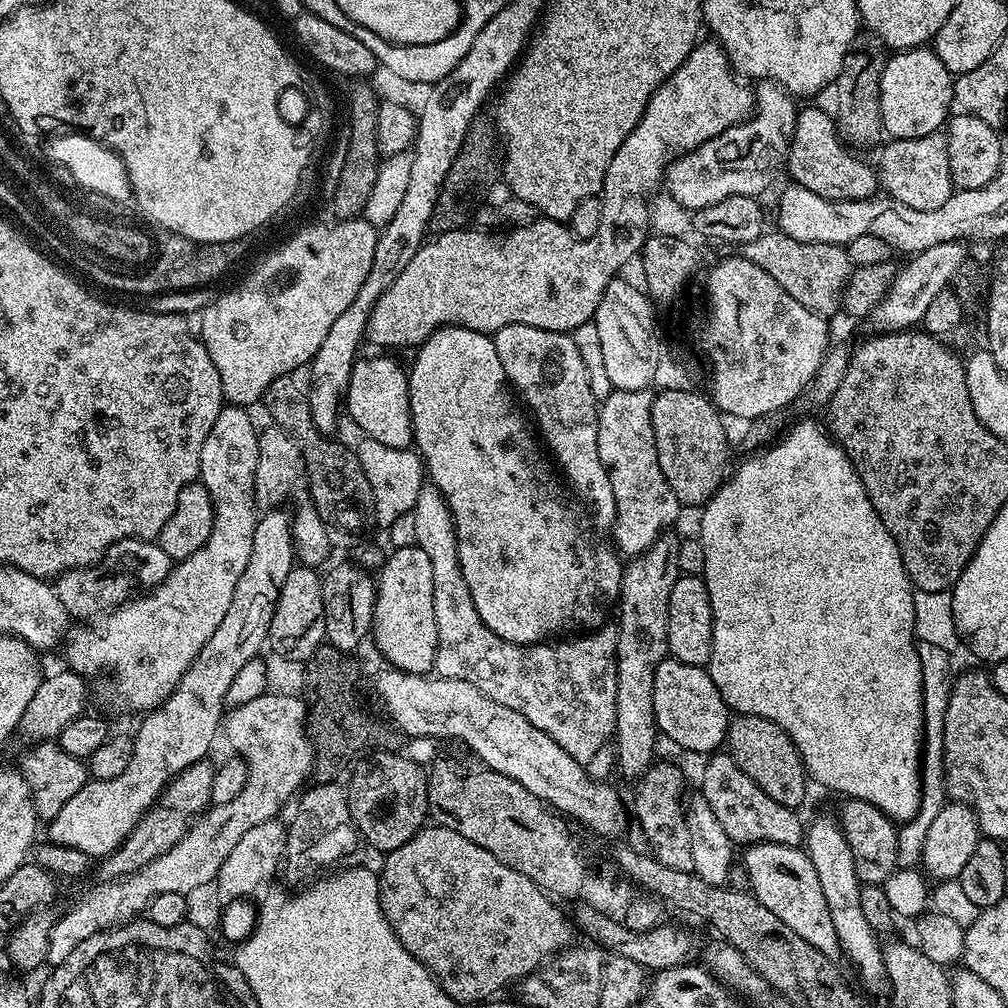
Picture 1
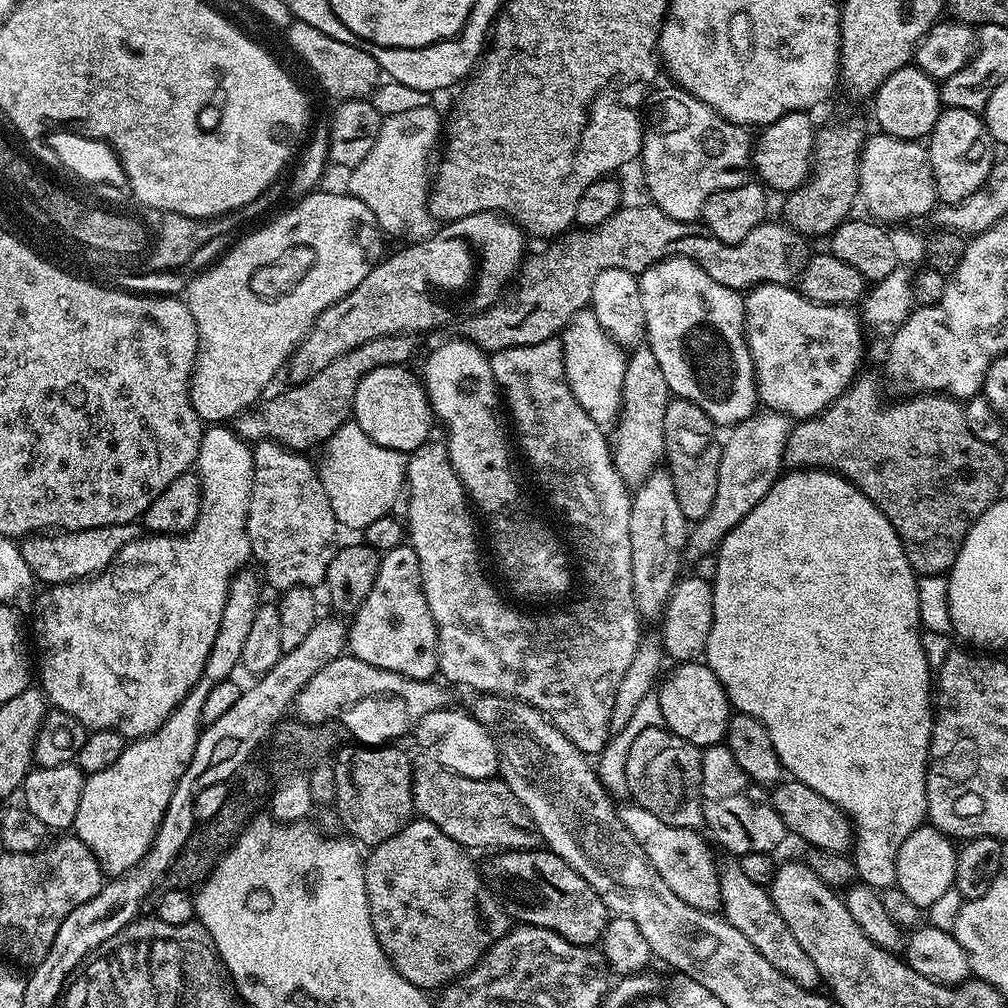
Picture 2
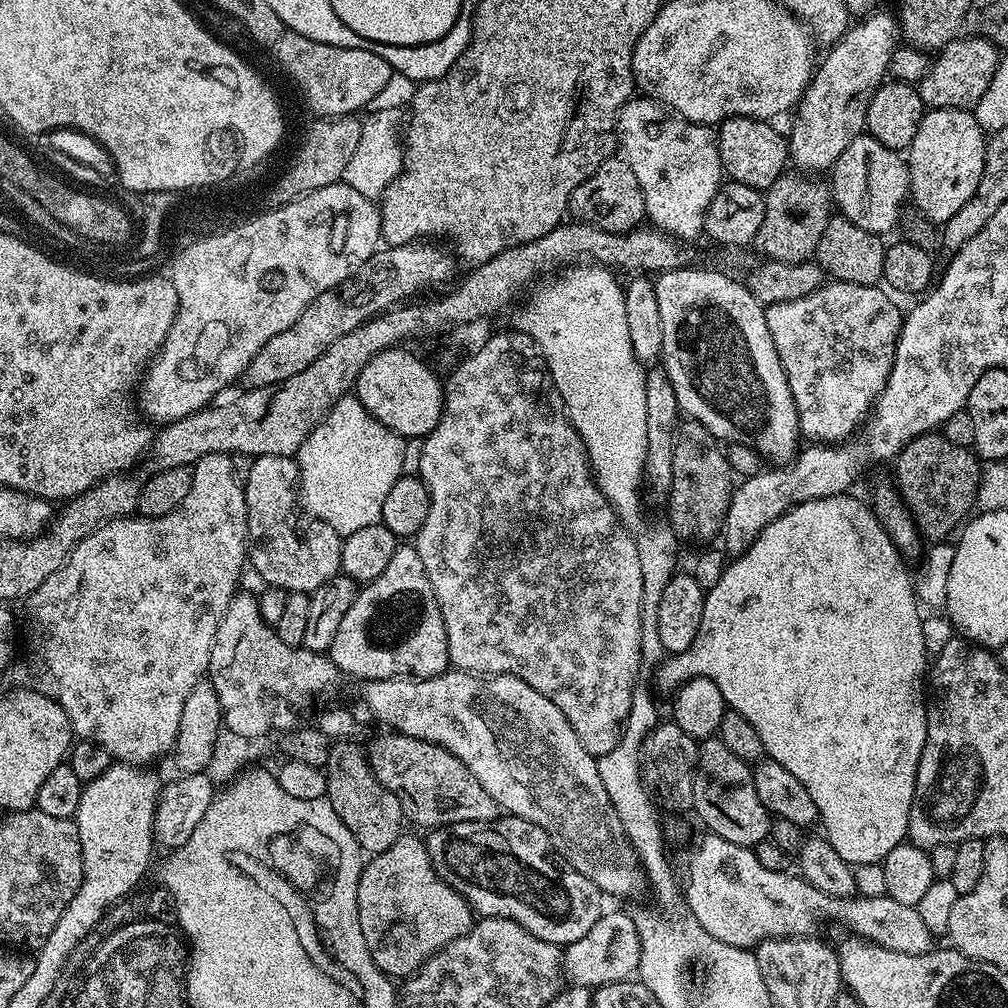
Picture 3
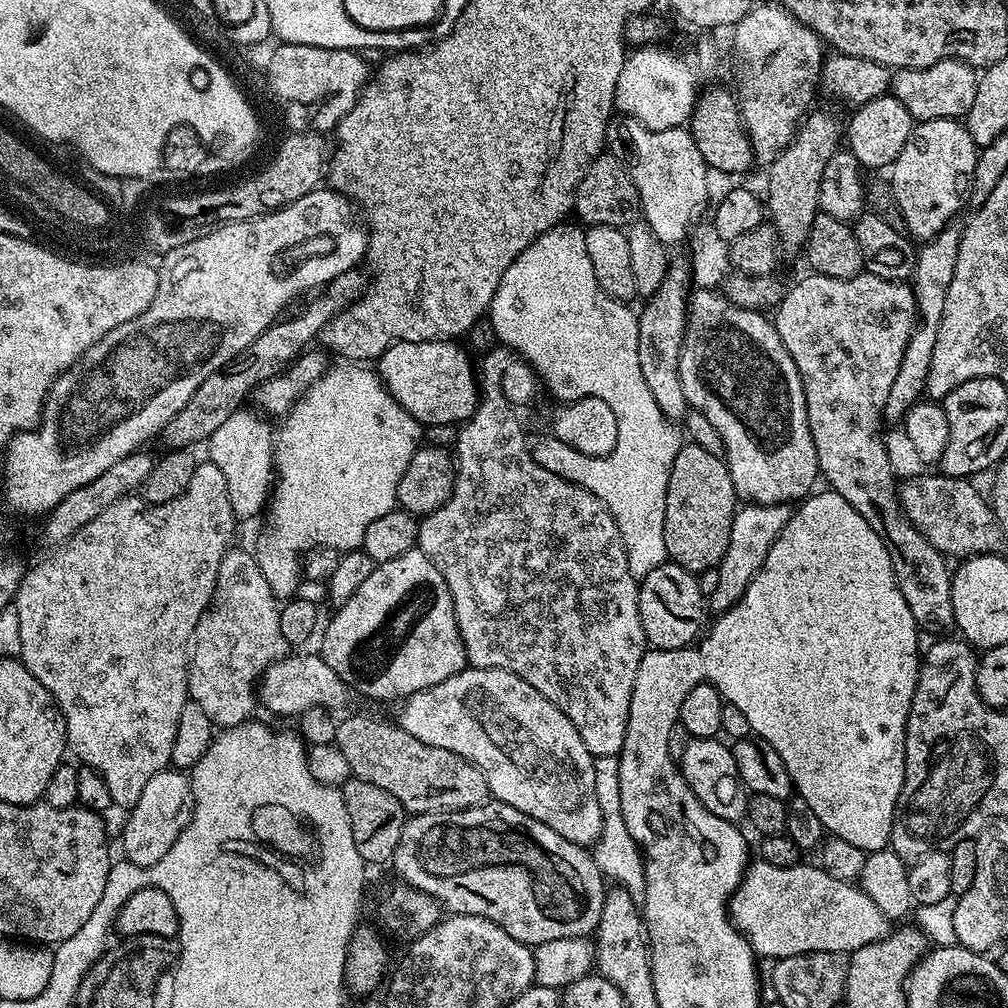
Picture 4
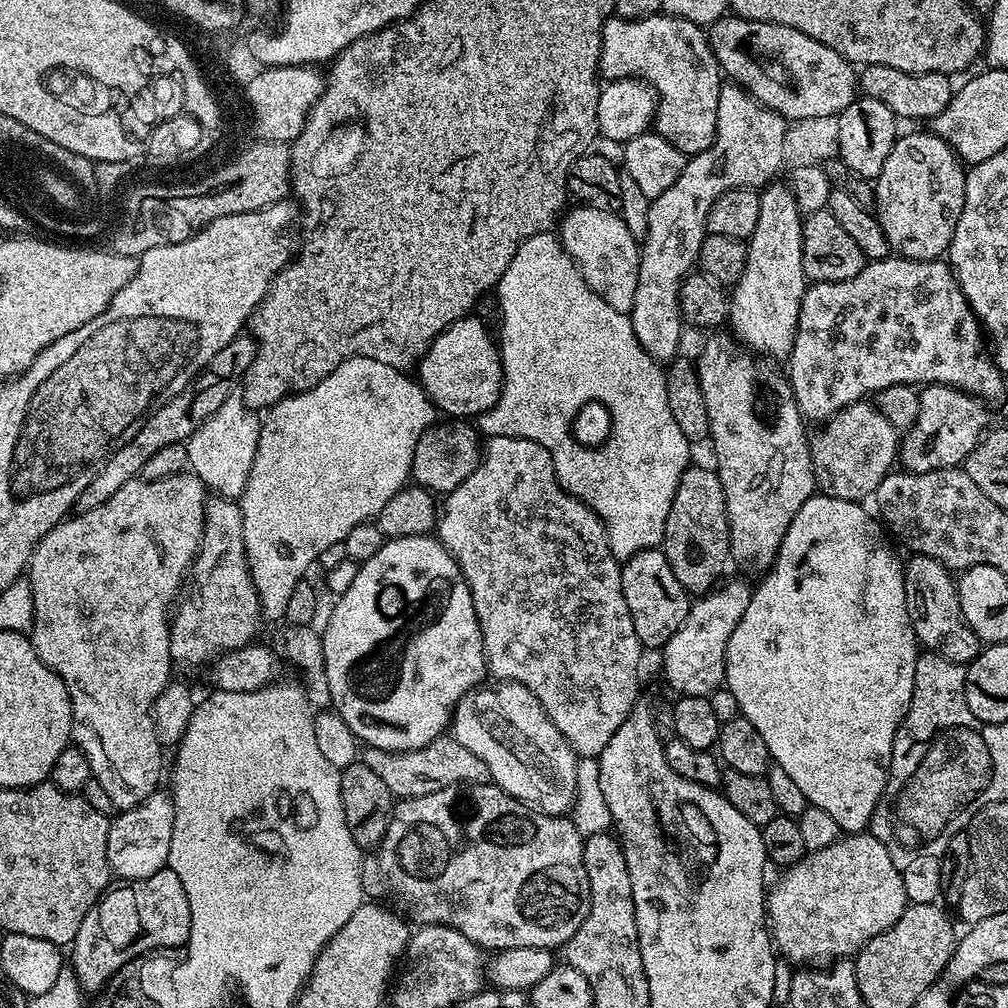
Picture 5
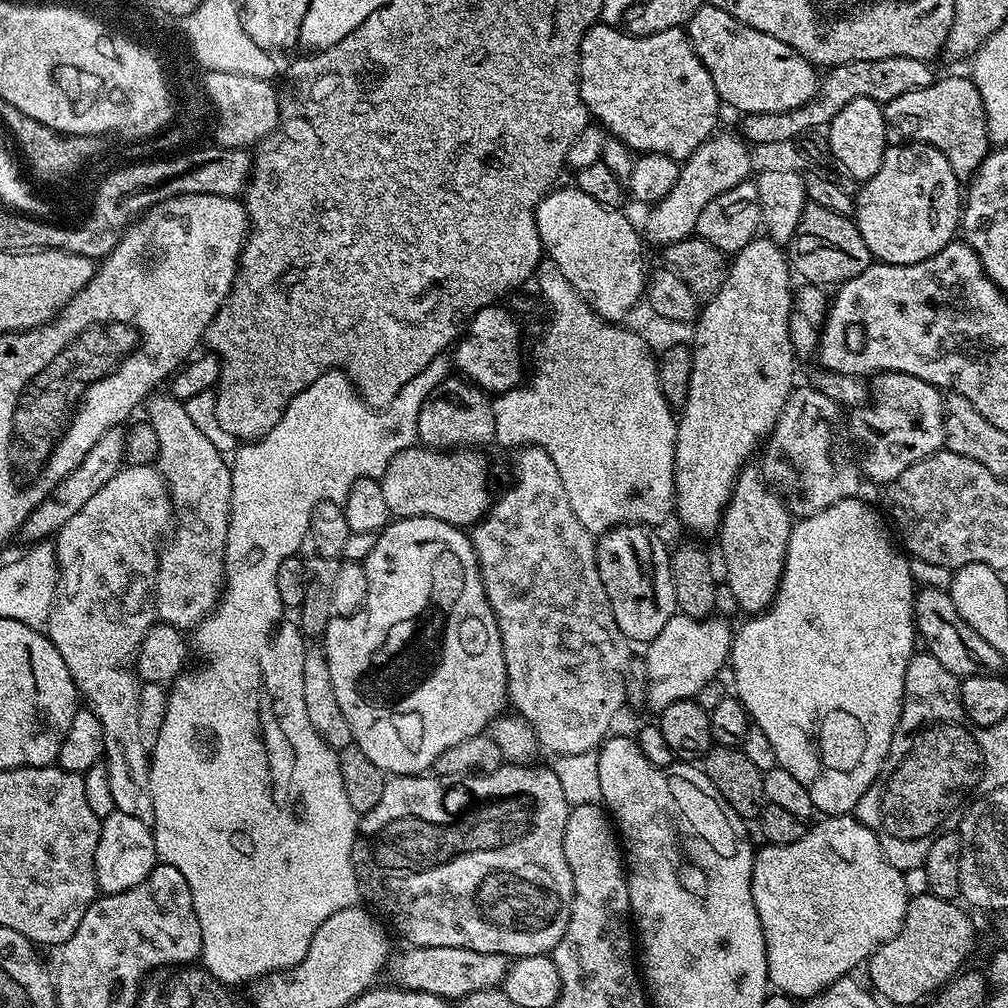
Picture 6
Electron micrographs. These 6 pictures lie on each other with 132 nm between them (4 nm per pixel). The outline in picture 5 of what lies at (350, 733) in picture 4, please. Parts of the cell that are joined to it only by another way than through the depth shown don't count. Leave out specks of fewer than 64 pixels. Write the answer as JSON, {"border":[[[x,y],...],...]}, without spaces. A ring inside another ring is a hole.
{"border":[[[450,734],[439,736],[434,742],[409,752],[387,752],[365,747],[362,752],[362,762],[370,766],[370,770],[374,770],[378,778],[382,778],[386,790],[390,790],[396,798],[425,796],[443,788],[486,784],[490,780],[486,762],[482,762],[478,754],[466,750],[466,746],[462,746],[462,742],[458,742]]]}

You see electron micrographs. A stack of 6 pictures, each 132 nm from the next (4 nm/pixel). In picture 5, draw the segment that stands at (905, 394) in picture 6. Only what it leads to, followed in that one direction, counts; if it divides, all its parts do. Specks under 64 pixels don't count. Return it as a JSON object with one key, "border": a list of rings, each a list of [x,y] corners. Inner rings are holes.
{"border":[[[929,384],[919,389],[917,420],[903,433],[898,444],[898,464],[905,472],[929,472],[963,465],[981,437],[989,431],[988,412],[983,403],[949,384]]]}

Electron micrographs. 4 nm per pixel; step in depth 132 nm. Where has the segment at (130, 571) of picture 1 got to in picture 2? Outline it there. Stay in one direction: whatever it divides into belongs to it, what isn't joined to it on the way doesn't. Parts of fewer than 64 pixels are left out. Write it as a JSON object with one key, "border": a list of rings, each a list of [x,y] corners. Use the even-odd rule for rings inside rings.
{"border":[[[133,522],[128,524],[98,526],[94,529],[78,529],[76,531],[52,530],[47,534],[33,534],[23,537],[19,541],[18,547],[22,558],[26,562],[26,566],[32,571],[33,577],[39,583],[41,580],[41,585],[71,584],[73,580],[87,580],[109,567],[119,557],[120,552],[127,544],[140,539],[142,529],[139,526],[139,523]]]}

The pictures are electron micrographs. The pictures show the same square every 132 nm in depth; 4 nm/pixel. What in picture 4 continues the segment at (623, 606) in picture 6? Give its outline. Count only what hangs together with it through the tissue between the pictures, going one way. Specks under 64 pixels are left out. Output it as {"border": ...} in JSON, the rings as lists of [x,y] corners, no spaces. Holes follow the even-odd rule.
{"border":[[[666,562],[662,566],[654,566],[654,570],[650,570],[650,574],[639,581],[638,587],[638,614],[642,618],[645,641],[652,648],[686,648],[701,635],[706,624],[706,596],[700,591],[693,573]]]}

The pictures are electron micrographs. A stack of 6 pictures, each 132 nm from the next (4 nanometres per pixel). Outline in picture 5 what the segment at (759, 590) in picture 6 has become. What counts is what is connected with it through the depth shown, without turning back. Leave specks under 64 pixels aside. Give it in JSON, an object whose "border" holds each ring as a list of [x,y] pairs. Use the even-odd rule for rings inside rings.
{"border":[[[720,334],[709,335],[712,337],[705,342],[704,349],[700,352],[700,357],[695,357],[694,363],[697,376],[701,382],[702,395],[706,400],[706,410],[709,411],[710,443],[712,442],[712,452],[716,455],[714,471],[720,477],[722,490],[724,491],[724,505],[726,506],[726,514],[728,515],[728,537],[730,538],[730,546],[732,547],[730,556],[733,561],[737,560],[742,567],[753,568],[757,574],[763,574],[771,568],[776,560],[778,550],[782,546],[782,538],[786,538],[786,530],[790,530],[790,522],[794,522],[794,514],[798,514],[798,510],[802,510],[802,506],[817,491],[814,470],[812,469],[810,438],[806,432],[804,434],[806,420],[805,417],[800,415],[800,407],[796,405],[796,399],[792,393],[792,385],[789,384],[787,375],[781,369],[779,372],[776,369],[779,367],[771,359],[765,358],[755,351],[734,342],[731,335],[716,335]]]}

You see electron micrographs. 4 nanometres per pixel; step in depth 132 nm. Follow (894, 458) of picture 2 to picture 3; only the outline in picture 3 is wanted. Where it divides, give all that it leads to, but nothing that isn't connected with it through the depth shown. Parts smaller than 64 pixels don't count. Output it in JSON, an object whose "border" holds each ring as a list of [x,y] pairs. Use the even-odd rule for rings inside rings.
{"border":[[[926,432],[910,441],[896,455],[894,467],[896,489],[904,499],[904,505],[911,510],[925,541],[947,541],[948,535],[952,531],[955,533],[969,519],[976,503],[982,471],[982,461],[971,447],[955,445],[944,434]]]}

